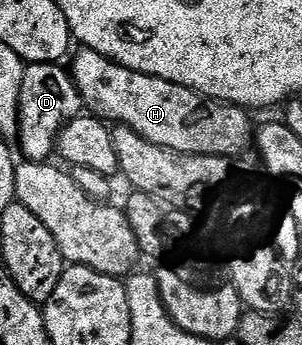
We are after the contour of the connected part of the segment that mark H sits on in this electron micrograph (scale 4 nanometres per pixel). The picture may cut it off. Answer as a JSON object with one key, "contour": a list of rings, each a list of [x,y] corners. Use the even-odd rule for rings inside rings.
{"contour":[[[83,47],[75,50],[71,58],[70,72],[78,87],[80,97],[84,100],[84,109],[105,122],[116,125],[128,125],[142,139],[154,143],[163,149],[175,153],[190,153],[194,157],[227,157],[239,158],[244,148],[251,146],[254,141],[254,124],[249,110],[239,105],[226,105],[222,101],[210,101],[195,93],[192,89],[182,87],[178,83],[170,83],[166,79],[158,79],[154,75],[136,73],[112,61],[106,55],[98,55],[98,51]]]}

